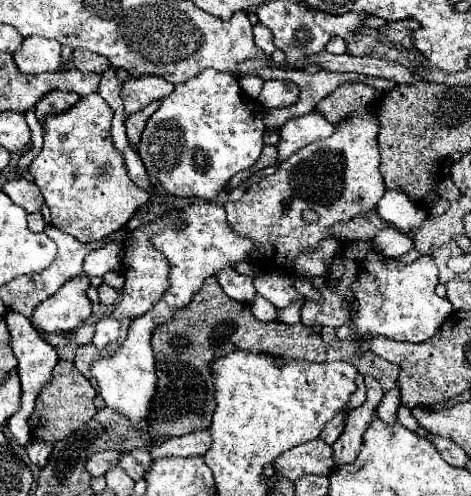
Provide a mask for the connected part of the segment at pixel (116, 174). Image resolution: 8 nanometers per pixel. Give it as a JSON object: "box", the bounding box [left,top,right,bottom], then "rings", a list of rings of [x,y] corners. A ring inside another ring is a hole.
{"box":[29,92,149,242],"rings":[[[97,92],[83,96],[65,114],[49,114],[41,122],[43,148],[29,164],[33,182],[51,210],[51,224],[79,242],[95,242],[123,228],[149,200],[149,194],[127,178],[125,162],[111,140],[111,120],[113,110]]]}

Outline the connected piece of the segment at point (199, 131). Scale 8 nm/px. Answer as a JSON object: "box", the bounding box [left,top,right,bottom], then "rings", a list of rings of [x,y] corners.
{"box":[137,68,265,202],"rings":[[[207,68],[193,80],[177,84],[175,90],[165,100],[161,100],[159,110],[147,120],[137,152],[151,180],[155,184],[159,182],[159,186],[167,194],[181,198],[203,198],[213,202],[217,200],[219,192],[227,186],[233,174],[257,162],[263,148],[263,132],[265,132],[261,112],[263,108],[253,98],[245,96],[243,90],[237,86],[235,74]]]}

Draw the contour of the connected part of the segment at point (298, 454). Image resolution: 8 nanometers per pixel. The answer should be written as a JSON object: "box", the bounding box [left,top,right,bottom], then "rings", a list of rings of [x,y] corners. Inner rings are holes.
{"box":[273,438,335,480],"rings":[[[319,438],[287,450],[275,460],[273,466],[277,470],[277,476],[285,476],[289,480],[297,480],[305,474],[329,476],[335,468],[331,460],[331,446]]]}

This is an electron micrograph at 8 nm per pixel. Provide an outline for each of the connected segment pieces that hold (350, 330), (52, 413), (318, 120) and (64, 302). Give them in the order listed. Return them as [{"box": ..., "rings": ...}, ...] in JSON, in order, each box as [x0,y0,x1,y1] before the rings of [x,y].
[{"box":[327,244,453,342],"rings":[[[349,244],[339,260],[327,268],[327,284],[349,310],[351,322],[337,328],[339,340],[353,340],[357,336],[387,336],[403,342],[425,342],[443,326],[445,318],[453,312],[453,304],[447,298],[435,294],[439,282],[439,268],[433,256],[419,256],[411,264],[403,264],[395,258],[383,256],[371,248],[357,250],[357,244]]]},{"box":[29,360,97,442],"rings":[[[59,360],[59,364],[53,370],[53,382],[49,382],[41,390],[41,394],[37,396],[35,410],[33,410],[31,418],[29,418],[31,434],[35,438],[45,440],[45,442],[57,442],[57,440],[73,434],[83,422],[87,422],[97,412],[97,408],[93,404],[93,398],[95,396],[97,396],[95,388],[75,368],[75,364],[69,362],[69,360]]]},{"box":[277,110,333,162],"rings":[[[311,110],[305,116],[297,116],[285,122],[285,126],[279,130],[281,140],[277,144],[279,148],[279,162],[289,158],[299,148],[333,134],[333,124],[325,122],[325,116],[319,110]]]},{"box":[33,276,91,332],"rings":[[[75,276],[67,280],[51,298],[41,302],[33,312],[33,326],[43,332],[67,332],[79,328],[91,316],[91,302],[87,288],[91,286],[87,276]]]}]

